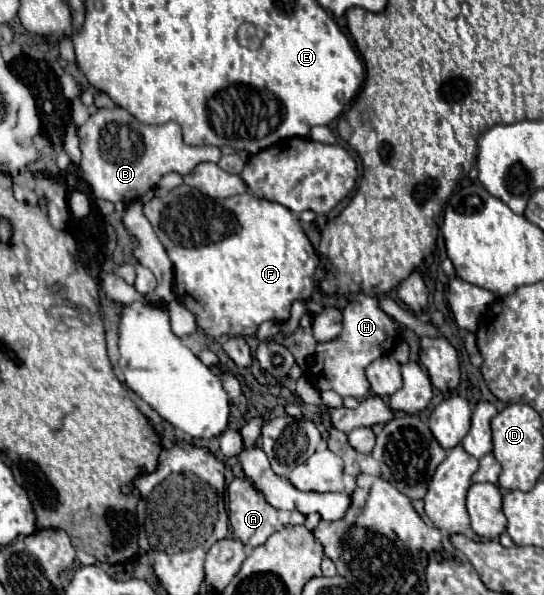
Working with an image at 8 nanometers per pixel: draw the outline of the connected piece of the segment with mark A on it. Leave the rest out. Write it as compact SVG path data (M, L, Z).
M235 479L229 483L229 521L233 527L233 535L243 541L249 547L257 547L267 541L267 537L287 525L303 525L305 515L299 511L279 511L271 507L263 495L247 481L247 479Z

